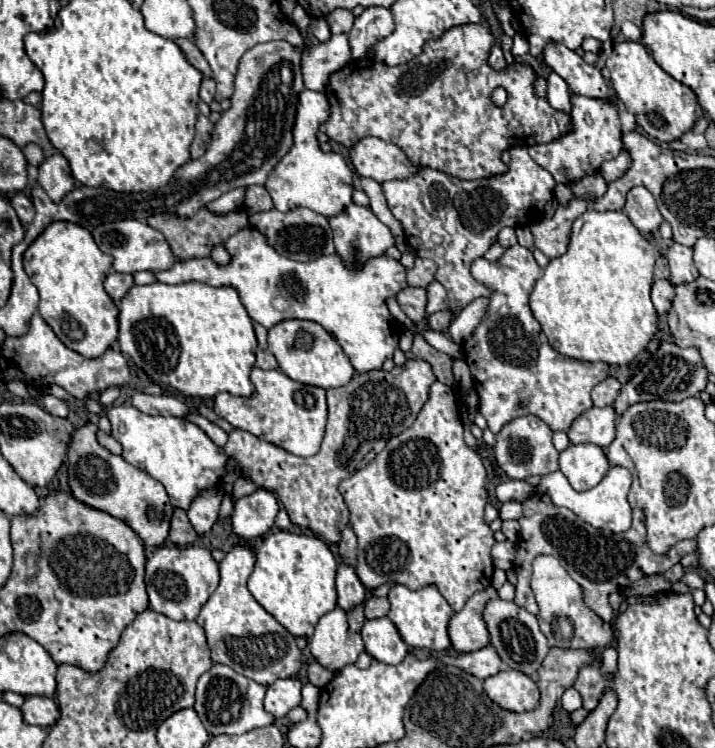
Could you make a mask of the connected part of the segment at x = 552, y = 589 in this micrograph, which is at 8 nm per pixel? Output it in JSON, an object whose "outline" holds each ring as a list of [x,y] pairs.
{"outline":[[[538,555],[532,565],[532,591],[538,601],[540,631],[548,639],[550,647],[560,649],[592,649],[602,651],[614,643],[614,625],[602,621],[586,603],[582,587],[566,573],[556,557]]]}

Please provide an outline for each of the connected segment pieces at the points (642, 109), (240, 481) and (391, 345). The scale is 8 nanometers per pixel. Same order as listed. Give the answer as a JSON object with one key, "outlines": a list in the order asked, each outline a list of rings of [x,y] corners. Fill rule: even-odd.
{"outlines":[[[[624,41],[614,45],[614,53],[606,59],[610,69],[610,81],[616,91],[616,97],[624,103],[626,111],[636,117],[638,127],[642,127],[652,139],[660,143],[672,143],[688,133],[696,123],[696,95],[690,87],[682,85],[670,77],[646,51],[642,43]]],[[[238,477],[238,479],[234,481],[234,499],[244,497],[244,495],[250,495],[254,489],[256,489],[256,485],[254,485],[250,479]]],[[[244,227],[234,233],[226,241],[226,251],[230,253],[228,265],[220,265],[212,257],[182,259],[176,261],[174,267],[158,271],[156,281],[168,285],[196,281],[210,287],[234,287],[252,321],[264,325],[266,329],[284,319],[316,321],[338,341],[356,371],[380,369],[382,363],[398,349],[400,325],[390,315],[386,299],[406,287],[406,269],[400,261],[390,259],[388,255],[378,255],[370,257],[362,267],[350,269],[342,257],[326,255],[316,261],[300,263],[276,253],[276,249],[268,245],[266,237],[254,227]],[[320,271],[324,271],[324,295]],[[282,291],[286,291],[292,299],[284,311],[274,307],[274,299]]]]}

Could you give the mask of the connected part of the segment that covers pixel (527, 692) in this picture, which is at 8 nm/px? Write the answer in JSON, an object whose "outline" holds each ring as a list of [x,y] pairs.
{"outline":[[[500,671],[484,679],[486,695],[508,711],[532,711],[538,705],[538,685],[522,671]]]}

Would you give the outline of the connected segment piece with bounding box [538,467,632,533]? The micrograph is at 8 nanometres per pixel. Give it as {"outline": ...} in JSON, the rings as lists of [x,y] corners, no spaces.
{"outline":[[[610,467],[606,477],[596,487],[592,487],[588,491],[576,493],[562,471],[554,471],[550,475],[544,475],[542,483],[538,485],[538,491],[550,495],[558,507],[566,507],[566,509],[574,511],[578,517],[582,517],[582,521],[590,523],[592,527],[612,531],[612,533],[622,533],[622,531],[630,529],[630,523],[632,523],[632,507],[628,505],[628,499],[626,499],[630,485],[632,485],[632,475],[628,469]]]}

